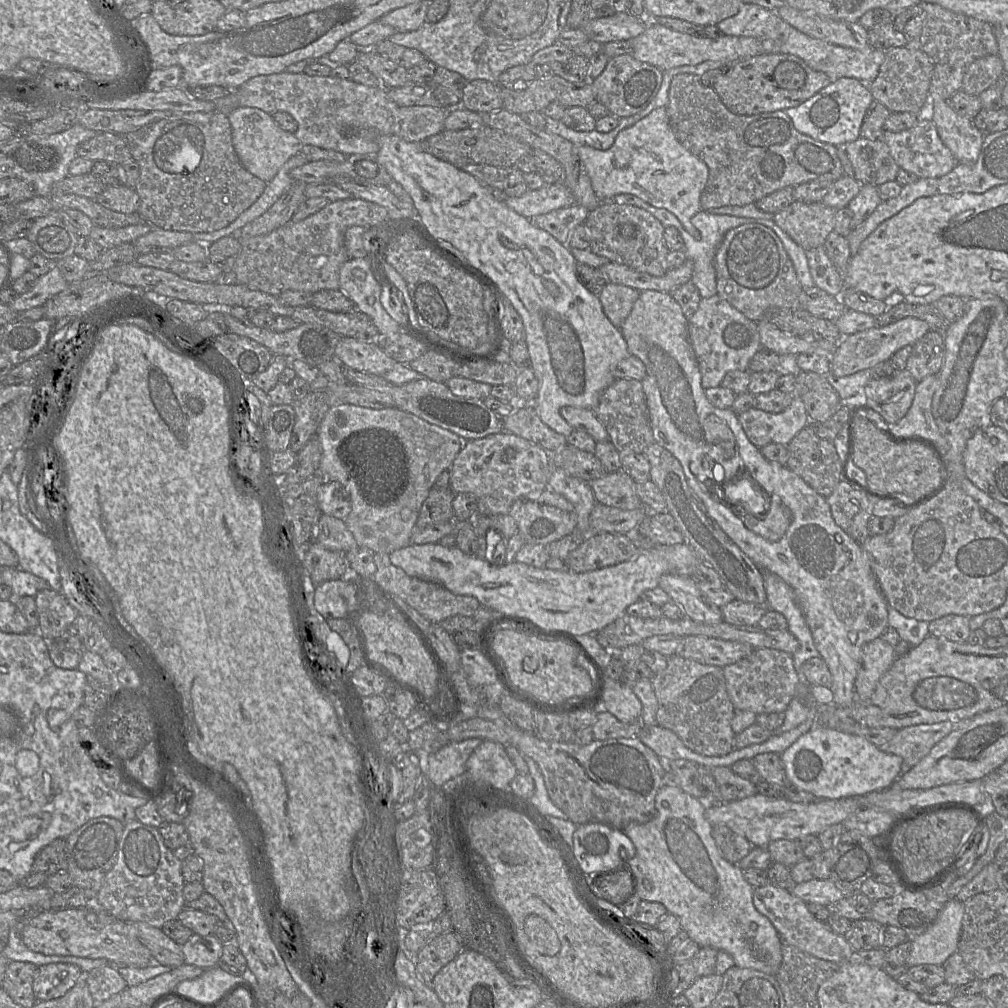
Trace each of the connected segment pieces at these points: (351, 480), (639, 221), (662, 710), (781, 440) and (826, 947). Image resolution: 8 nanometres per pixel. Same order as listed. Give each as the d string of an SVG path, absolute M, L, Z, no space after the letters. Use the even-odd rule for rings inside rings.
M333 403L318 428L317 437L322 446L322 457L320 460L319 471L323 475L324 481L338 481L348 493L348 500L351 504L351 511L346 517L345 524L348 530L360 547L366 547L374 553L391 552L403 548L411 543L411 535L415 530L416 521L424 500L427 498L430 489L433 487L436 478L444 471L450 469L454 459L461 450L464 440L456 433L431 424L422 418L397 408L372 409L348 403Z
M604 202L589 212L584 225L590 234L590 250L596 255L652 276L662 276L668 270L665 259L669 250L664 243L664 227L644 209Z
M674 654L667 656L666 669L654 674L651 682L658 703L656 713L658 725L673 731L687 748L703 756L724 756L733 750L736 735L731 728L731 721L735 708L726 690L723 668L701 664Z
M796 394L789 407L780 413L751 407L737 417L749 441L758 448L770 443L787 446L810 421L803 401Z
M770 883L753 890L753 903L756 909L773 924L781 941L819 959L845 963L853 953L853 948L843 935L834 933L825 922L817 920L808 910L806 903L790 890Z

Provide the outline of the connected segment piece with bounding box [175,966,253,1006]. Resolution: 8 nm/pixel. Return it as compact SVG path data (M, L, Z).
M220 967L205 969L203 974L192 980L184 980L176 987L180 998L202 1006L220 1003L232 990L253 983L249 977L236 976Z

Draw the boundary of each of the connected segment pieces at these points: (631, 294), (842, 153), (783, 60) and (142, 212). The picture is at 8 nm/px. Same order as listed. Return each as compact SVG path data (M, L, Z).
M607 282L598 296L603 312L616 328L620 328L630 314L640 291L629 286Z
M858 138L835 147L842 164L843 176L851 177L862 185L880 186L895 181L900 167L884 141Z
M762 54L735 62L715 79L712 88L730 112L749 116L797 107L831 82L825 73L813 70L797 56Z
M189 112L183 115L172 115L168 118L156 121L142 129L124 135L128 142L132 158L139 164L140 177L134 188L139 196L137 213L143 221L151 224L153 228L160 228L170 231L181 231L190 233L208 233L227 227L236 220L245 210L250 208L263 194L267 183L248 172L240 162L233 143L232 129L228 115L220 112Z

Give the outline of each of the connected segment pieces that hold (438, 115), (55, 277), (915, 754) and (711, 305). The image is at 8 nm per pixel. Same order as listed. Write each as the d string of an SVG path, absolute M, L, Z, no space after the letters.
M286 71L253 77L237 89L238 106L258 108L270 115L286 112L297 122L295 137L303 145L335 150L346 156L377 154L380 138L395 135L419 144L444 130L449 110L432 106L399 106L387 97L382 86L371 87L351 79L308 76Z
M52 266L48 273L38 277L36 284L28 292L18 295L8 305L15 312L43 306L51 297L68 287L69 283L56 266Z
M963 719L908 726L898 730L889 742L879 748L886 753L900 756L903 762L912 767L940 740L968 723L969 719Z
M718 294L709 298L701 298L696 312L687 319L688 335L701 372L701 384L704 389L720 386L726 373L734 370L747 370L748 364L760 347L757 322L748 319L740 311L732 307Z

